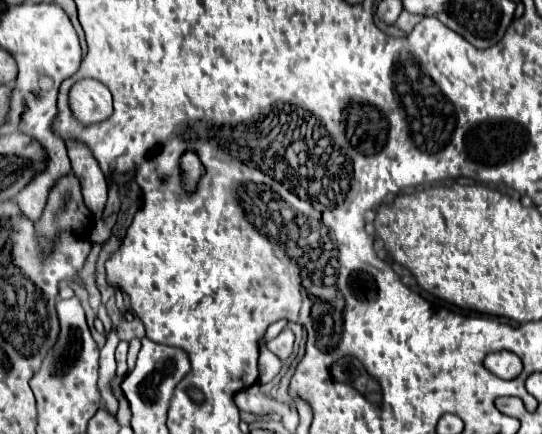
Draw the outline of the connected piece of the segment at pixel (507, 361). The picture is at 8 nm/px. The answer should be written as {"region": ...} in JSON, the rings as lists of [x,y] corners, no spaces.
{"region":[[[508,350],[488,354],[484,358],[484,366],[486,366],[488,372],[492,372],[494,376],[500,376],[504,380],[516,378],[523,368],[523,364],[521,360],[518,360],[518,356],[510,354]]]}

